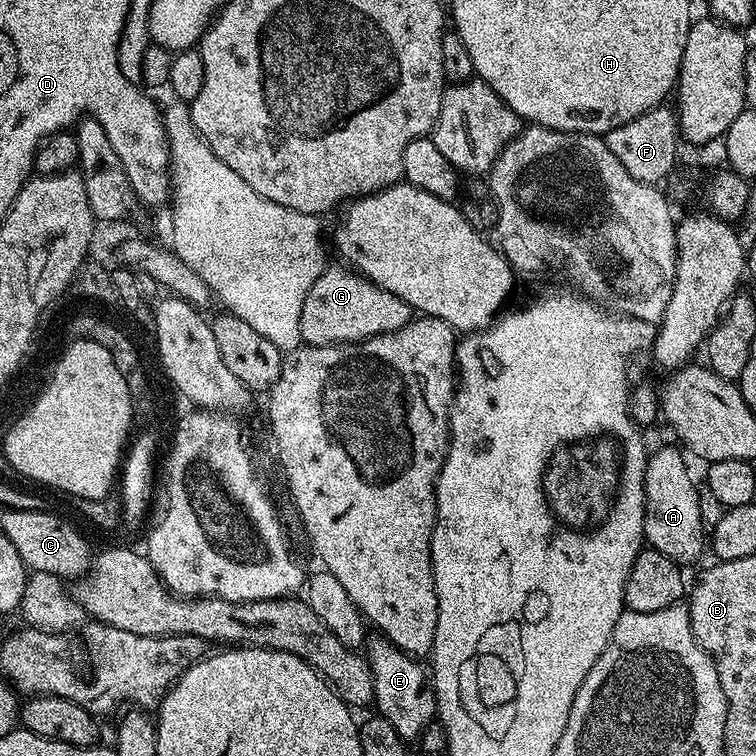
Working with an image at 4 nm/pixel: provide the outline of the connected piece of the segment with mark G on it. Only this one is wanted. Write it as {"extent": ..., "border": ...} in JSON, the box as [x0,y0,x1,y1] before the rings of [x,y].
{"extent":[300,267,414,345],"border":[[[325,267],[318,282],[310,286],[310,294],[306,294],[300,323],[300,339],[305,345],[355,344],[357,340],[398,330],[414,319],[414,309],[402,298],[371,284],[351,267],[343,267]]]}

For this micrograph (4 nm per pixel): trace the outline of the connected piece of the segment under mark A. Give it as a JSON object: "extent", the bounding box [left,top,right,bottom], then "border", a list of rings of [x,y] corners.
{"extent":[644,448,706,566],"border":[[[660,448],[657,452],[655,449],[648,457],[644,479],[644,539],[655,552],[666,554],[675,564],[687,566],[706,552],[706,524],[704,528],[700,492],[688,473],[685,453],[676,448]]]}

